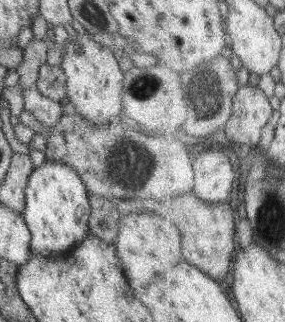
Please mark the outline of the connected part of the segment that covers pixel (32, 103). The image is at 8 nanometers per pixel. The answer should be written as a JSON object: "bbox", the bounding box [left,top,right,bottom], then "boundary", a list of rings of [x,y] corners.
{"bbox":[21,86,63,128],"boundary":[[[36,86],[21,90],[24,96],[24,110],[31,113],[41,123],[41,128],[54,128],[63,116],[60,101],[54,101],[39,92]]]}

